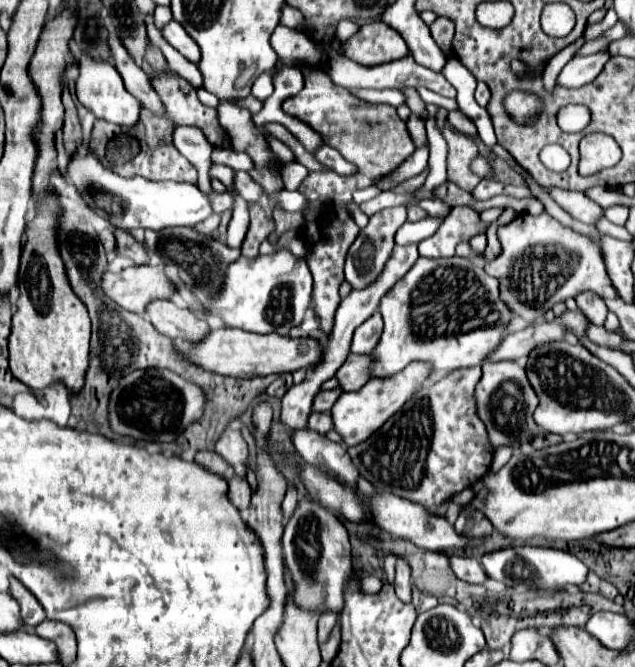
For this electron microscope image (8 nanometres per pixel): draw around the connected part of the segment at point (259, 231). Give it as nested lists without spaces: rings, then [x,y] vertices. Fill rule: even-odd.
[[[250,204],[250,228],[248,228],[248,234],[246,234],[244,242],[242,242],[242,256],[256,258],[260,242],[270,232],[274,232],[274,222],[266,218],[264,210],[258,204]]]

